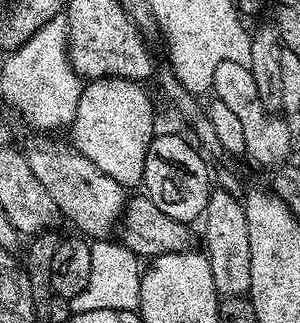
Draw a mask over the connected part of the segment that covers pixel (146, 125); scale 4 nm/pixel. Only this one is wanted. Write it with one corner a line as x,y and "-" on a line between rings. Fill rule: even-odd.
96,78
87,81
82,87
82,95
72,112
74,123
70,126
70,138
74,141
73,149
83,154
104,176
112,176
116,184
127,188
142,186
144,160
148,156
150,141
154,138
154,106
146,95
145,85
130,82
126,78

